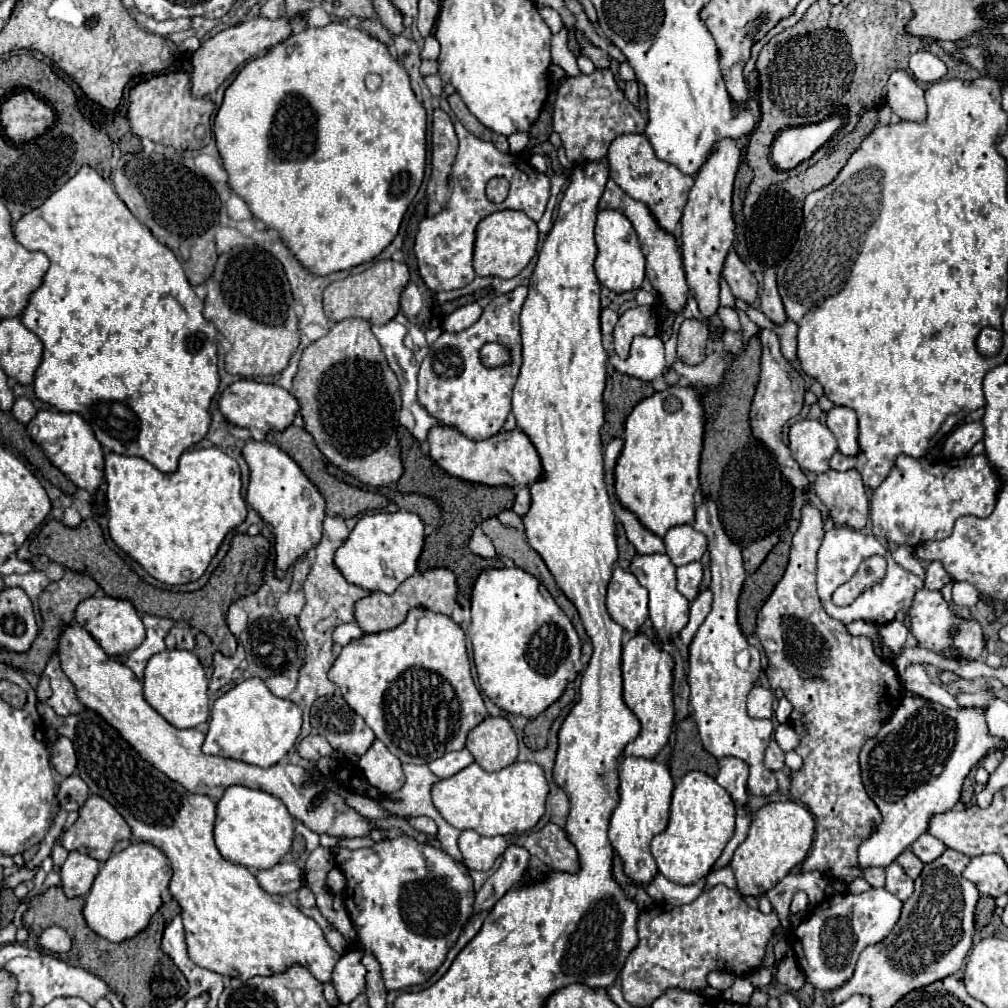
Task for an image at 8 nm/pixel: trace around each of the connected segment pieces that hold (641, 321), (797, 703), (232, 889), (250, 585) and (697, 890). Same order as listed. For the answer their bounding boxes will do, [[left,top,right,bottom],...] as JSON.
[[614,306,658,358],[756,504,904,882],[42,706,340,984],[34,520,270,656],[646,874,704,906]]

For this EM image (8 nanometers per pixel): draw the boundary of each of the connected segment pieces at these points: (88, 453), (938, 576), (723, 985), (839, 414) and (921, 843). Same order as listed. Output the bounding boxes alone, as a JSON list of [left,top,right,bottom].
[[28,410,104,494],[924,562,956,590],[708,972,736,992],[826,406,858,456],[912,834,946,862]]

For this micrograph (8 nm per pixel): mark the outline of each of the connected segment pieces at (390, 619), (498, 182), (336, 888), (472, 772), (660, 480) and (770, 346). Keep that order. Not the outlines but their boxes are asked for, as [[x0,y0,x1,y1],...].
[[354,568,458,634],[486,177,510,204],[328,868,346,894],[432,762,550,836],[614,386,704,538],[750,330,808,490]]

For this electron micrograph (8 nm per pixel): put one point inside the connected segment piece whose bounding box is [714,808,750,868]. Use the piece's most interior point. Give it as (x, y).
(742, 815)

